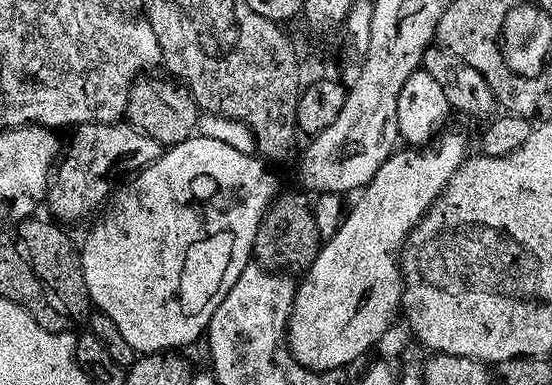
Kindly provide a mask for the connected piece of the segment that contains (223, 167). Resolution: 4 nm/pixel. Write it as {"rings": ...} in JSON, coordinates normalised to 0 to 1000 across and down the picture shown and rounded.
{"rings":[[[348,353],[328,371],[308,377],[272,431],[261,431],[259,439],[246,444],[236,460],[241,462],[236,473],[221,470],[210,486],[208,501],[196,527],[199,535],[190,566],[179,569],[163,592],[154,631],[145,631],[147,704],[167,792],[181,813],[201,821],[201,831],[208,831],[216,865],[226,875],[230,894],[237,894],[237,904],[248,912],[250,922],[321,914],[330,906],[326,899],[342,899],[362,868],[366,875],[373,865],[389,800],[397,800],[397,790],[404,790],[404,769],[411,769],[411,758],[418,758],[418,748],[426,738],[426,727],[433,727],[440,696],[453,688],[469,582],[482,551],[487,548],[487,532],[505,501],[502,462],[486,436],[489,439],[482,413],[464,397],[418,384],[418,374],[408,374],[404,364]]]}

